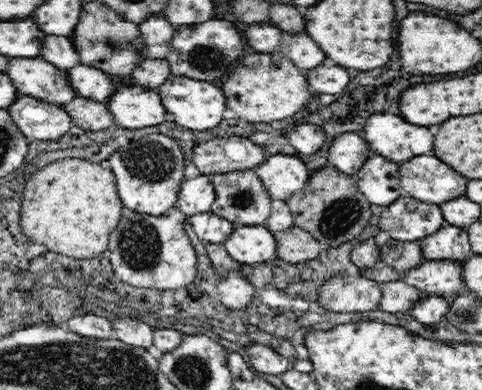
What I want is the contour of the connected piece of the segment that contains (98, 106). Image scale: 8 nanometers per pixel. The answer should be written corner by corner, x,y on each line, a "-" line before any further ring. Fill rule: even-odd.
76,96
64,109
71,116
74,124
86,130
106,130
116,125
114,115
107,108
107,103

